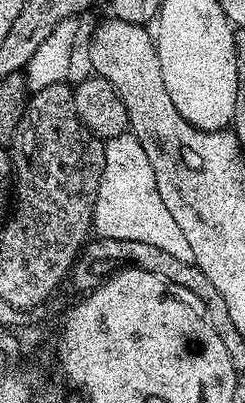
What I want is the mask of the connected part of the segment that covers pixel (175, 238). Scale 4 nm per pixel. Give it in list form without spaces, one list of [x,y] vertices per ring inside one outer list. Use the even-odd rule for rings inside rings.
[[[127,130],[105,141],[105,145],[106,161],[94,203],[93,231],[104,238],[152,242],[152,246],[160,246],[160,250],[175,258],[193,261],[192,246],[188,246],[188,238],[184,238],[180,226],[176,226],[176,218],[168,214],[168,206],[164,206],[164,198],[160,198],[160,190],[156,190],[152,162],[148,162],[148,154],[144,154],[144,146],[140,146],[133,131]]]

